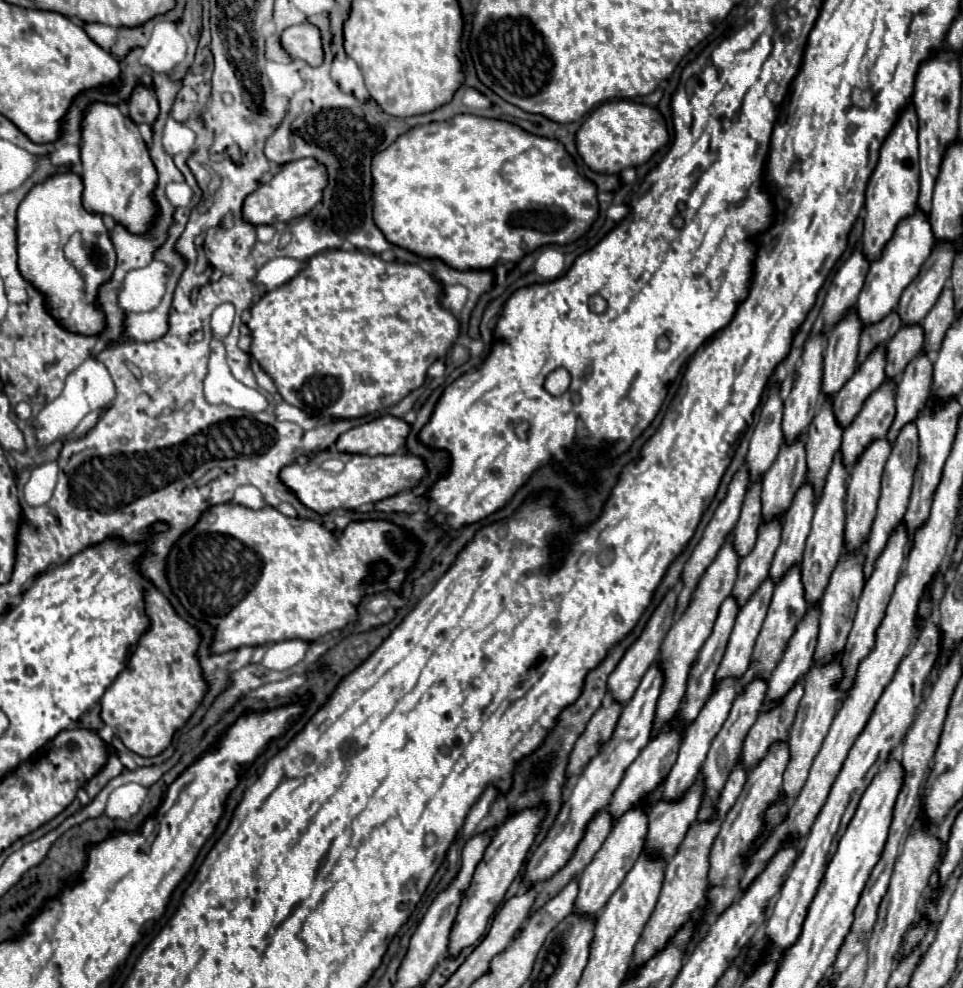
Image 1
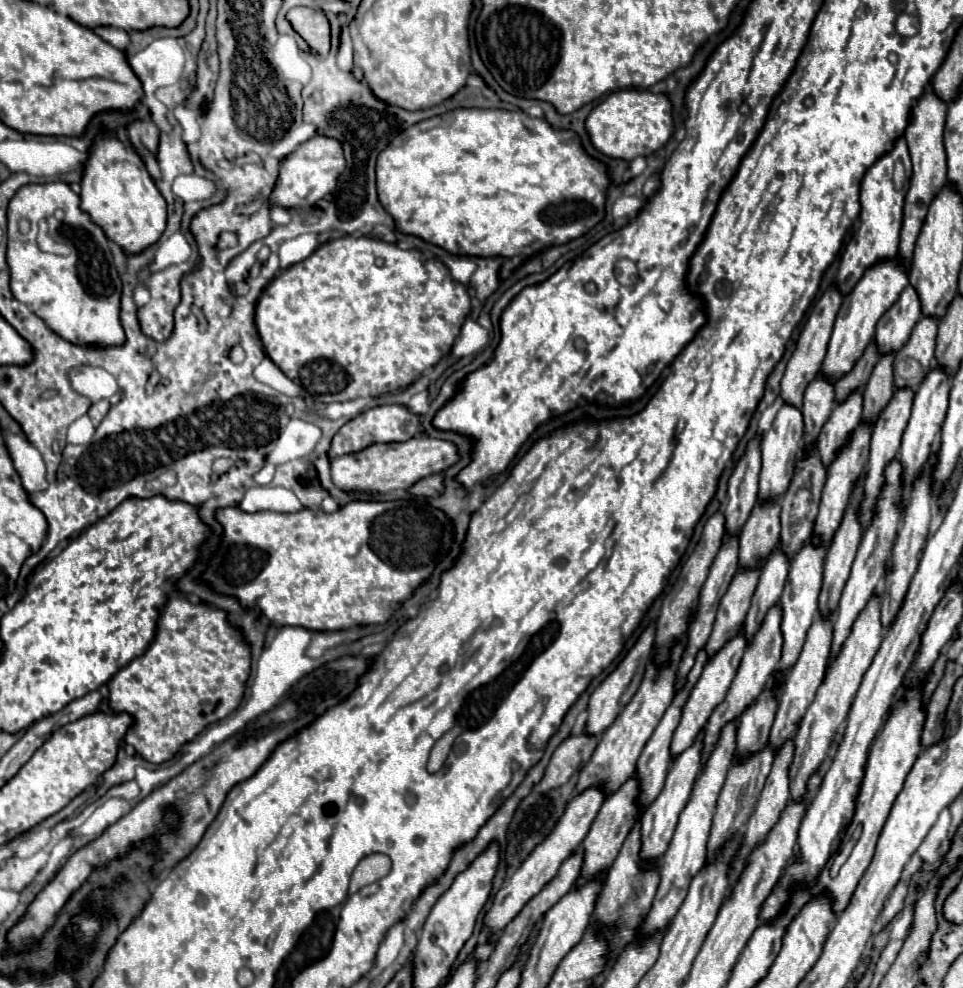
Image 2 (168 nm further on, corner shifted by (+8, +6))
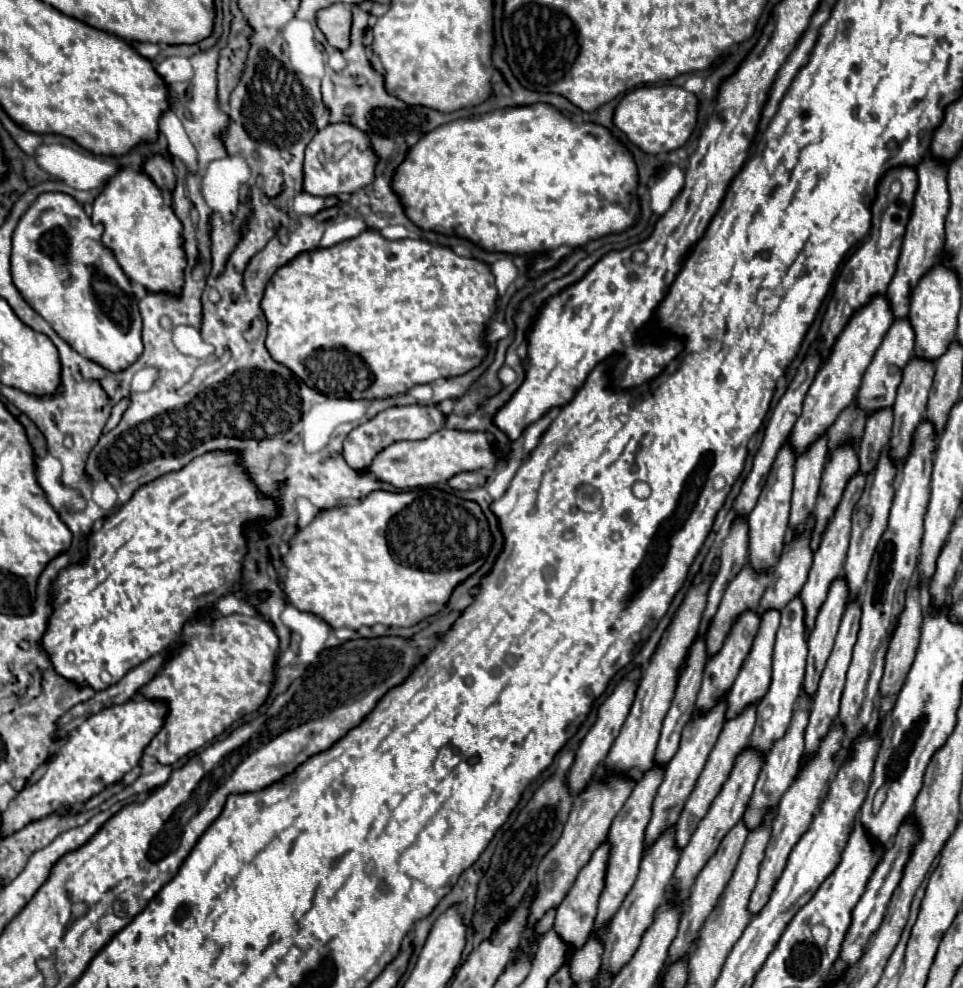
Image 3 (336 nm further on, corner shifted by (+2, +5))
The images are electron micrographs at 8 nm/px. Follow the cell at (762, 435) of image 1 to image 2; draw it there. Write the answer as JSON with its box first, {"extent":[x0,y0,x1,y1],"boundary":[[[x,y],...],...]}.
{"extent":[721,439,761,537],"boundary":[[[751,439],[751,443],[747,445],[745,455],[741,457],[735,473],[729,479],[727,503],[721,507],[723,515],[727,517],[727,521],[725,521],[725,533],[731,535],[731,537],[739,537],[739,533],[743,529],[743,521],[747,521],[747,517],[751,515],[751,509],[755,507],[757,489],[759,489],[759,471],[761,471],[761,445],[759,445],[757,439]]]}

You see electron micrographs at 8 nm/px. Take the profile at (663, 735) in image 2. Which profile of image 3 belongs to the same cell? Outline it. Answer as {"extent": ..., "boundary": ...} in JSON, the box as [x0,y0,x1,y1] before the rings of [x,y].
{"extent":[595,764,663,934],"boundary":[[[653,764],[643,778],[635,784],[631,796],[627,798],[627,802],[623,804],[621,812],[615,816],[613,826],[609,830],[609,842],[613,842],[613,858],[609,858],[609,874],[605,878],[605,894],[601,894],[601,902],[599,902],[599,914],[595,918],[595,926],[599,930],[599,934],[605,930],[607,922],[613,918],[613,914],[617,912],[617,906],[621,906],[625,894],[629,892],[629,886],[633,886],[633,878],[637,878],[637,866],[641,862],[641,850],[645,848],[645,830],[647,824],[651,820],[653,814],[653,800],[655,794],[663,782],[663,766]]]}

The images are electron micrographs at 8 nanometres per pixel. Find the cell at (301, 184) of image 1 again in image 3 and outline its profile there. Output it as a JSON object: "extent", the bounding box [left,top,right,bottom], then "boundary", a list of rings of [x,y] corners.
{"extent":[303,124,377,198],"boundary":[[[329,124],[319,130],[305,148],[303,192],[323,198],[357,192],[361,186],[373,182],[375,164],[377,158],[373,158],[373,150],[369,150],[369,138],[365,138],[361,130],[351,124]]]}

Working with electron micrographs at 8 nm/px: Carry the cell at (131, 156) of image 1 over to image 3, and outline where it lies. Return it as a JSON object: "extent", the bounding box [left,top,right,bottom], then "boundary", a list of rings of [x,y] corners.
{"extent":[91,166,185,292],"boundary":[[[129,166],[119,168],[93,200],[91,220],[103,224],[103,244],[113,250],[131,282],[143,284],[149,292],[181,290],[181,274],[185,268],[181,222],[173,208],[163,202],[161,190],[143,170],[133,170]]]}

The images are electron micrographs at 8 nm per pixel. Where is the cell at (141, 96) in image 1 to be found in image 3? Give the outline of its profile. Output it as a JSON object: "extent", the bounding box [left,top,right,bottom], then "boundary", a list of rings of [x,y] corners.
{"extent":[143,154,175,190],"boundary":[[[153,154],[145,158],[143,170],[153,178],[153,182],[163,188],[163,190],[173,190],[175,188],[175,168],[169,156]]]}

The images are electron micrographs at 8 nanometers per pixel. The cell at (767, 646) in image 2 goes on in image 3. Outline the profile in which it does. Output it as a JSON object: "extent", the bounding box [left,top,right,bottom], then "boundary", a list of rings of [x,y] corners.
{"extent":[677,704,757,848],"boundary":[[[749,704],[743,708],[743,712],[737,716],[737,718],[731,718],[725,722],[719,738],[717,738],[717,744],[713,746],[713,750],[709,752],[709,758],[705,762],[705,768],[703,772],[699,774],[697,778],[697,784],[691,792],[691,796],[687,798],[685,802],[685,808],[677,820],[677,846],[685,848],[693,830],[697,828],[697,822],[705,816],[705,810],[709,810],[709,802],[713,802],[713,798],[717,796],[717,790],[721,790],[725,778],[729,776],[729,770],[733,768],[733,758],[747,746],[749,742],[749,736],[753,732],[753,726],[755,726],[755,712],[757,712],[757,704]]]}

